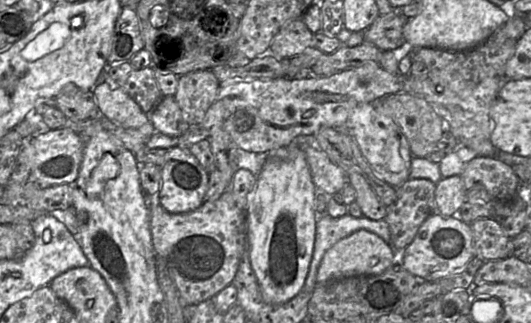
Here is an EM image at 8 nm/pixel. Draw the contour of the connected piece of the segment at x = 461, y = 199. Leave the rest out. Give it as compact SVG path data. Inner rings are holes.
M461 175L442 177L435 188L437 212L445 216L453 215L465 202L466 192Z

